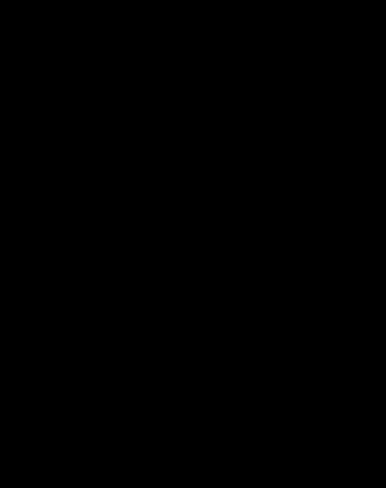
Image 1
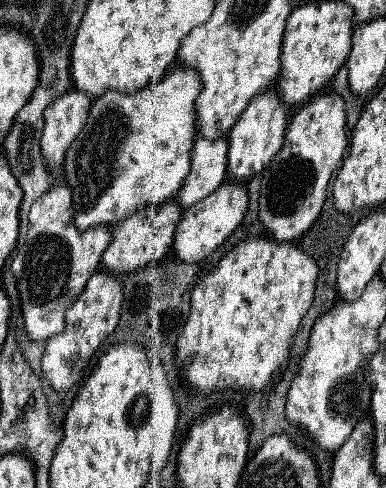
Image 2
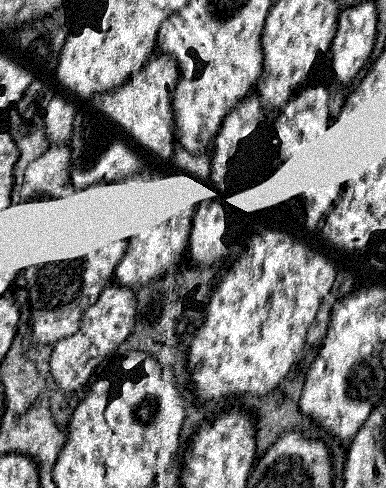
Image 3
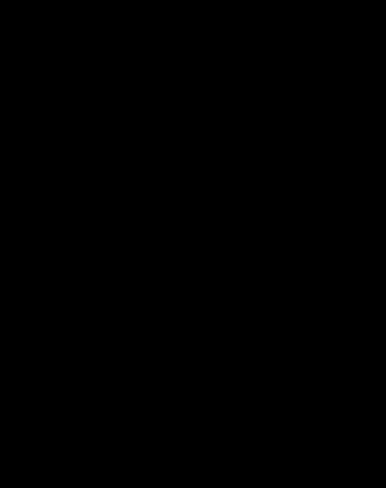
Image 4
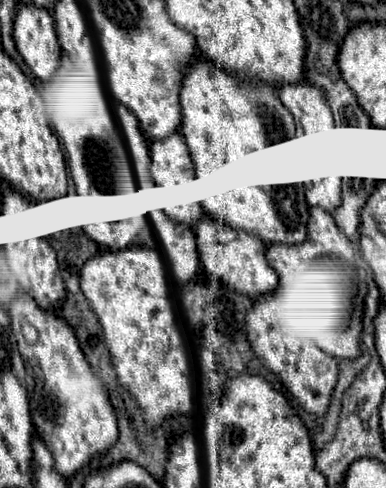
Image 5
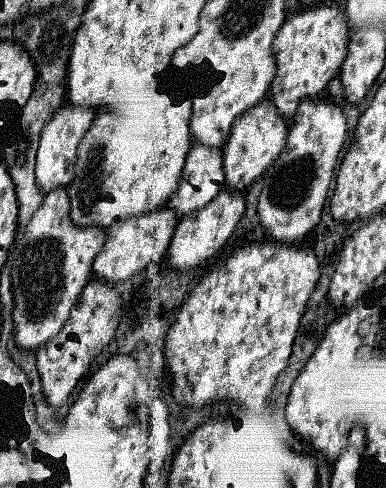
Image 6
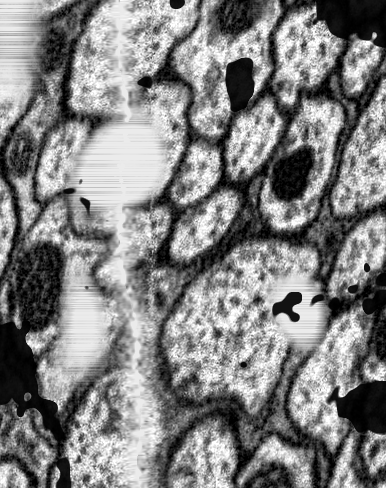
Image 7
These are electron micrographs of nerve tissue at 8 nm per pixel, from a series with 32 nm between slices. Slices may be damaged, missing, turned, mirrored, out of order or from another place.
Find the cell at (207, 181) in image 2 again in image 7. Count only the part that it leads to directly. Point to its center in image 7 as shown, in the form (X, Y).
(201, 174)

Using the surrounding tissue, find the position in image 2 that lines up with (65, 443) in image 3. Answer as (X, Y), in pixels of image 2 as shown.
(60, 445)

